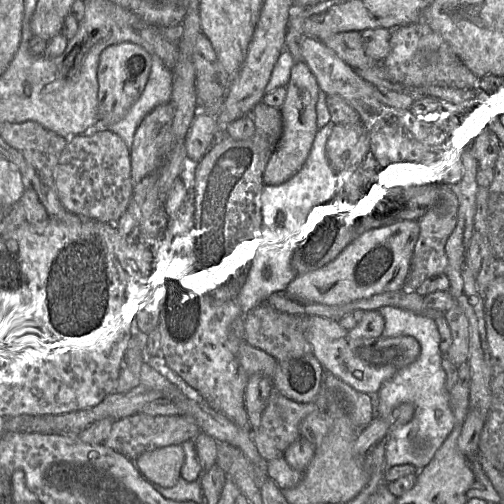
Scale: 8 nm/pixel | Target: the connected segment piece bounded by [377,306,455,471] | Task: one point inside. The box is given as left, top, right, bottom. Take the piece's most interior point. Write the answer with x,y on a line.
422,383

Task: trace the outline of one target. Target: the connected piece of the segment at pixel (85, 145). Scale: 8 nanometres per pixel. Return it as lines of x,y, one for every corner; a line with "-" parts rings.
107,129
73,136
56,166
55,185
62,205
70,213
115,224
125,214
134,193
129,148
118,134

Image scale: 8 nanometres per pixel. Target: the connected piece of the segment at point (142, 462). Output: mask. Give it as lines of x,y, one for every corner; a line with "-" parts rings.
170,443
145,451
131,461
149,483
168,487
176,478
179,460
180,447

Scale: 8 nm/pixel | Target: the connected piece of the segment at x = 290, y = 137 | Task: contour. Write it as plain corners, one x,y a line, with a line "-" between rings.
296,62
293,65
286,89
285,101
280,108
283,124
282,135
265,168
263,174
264,186
279,186
299,172
310,153
318,132
316,104
320,88
313,72
306,63

